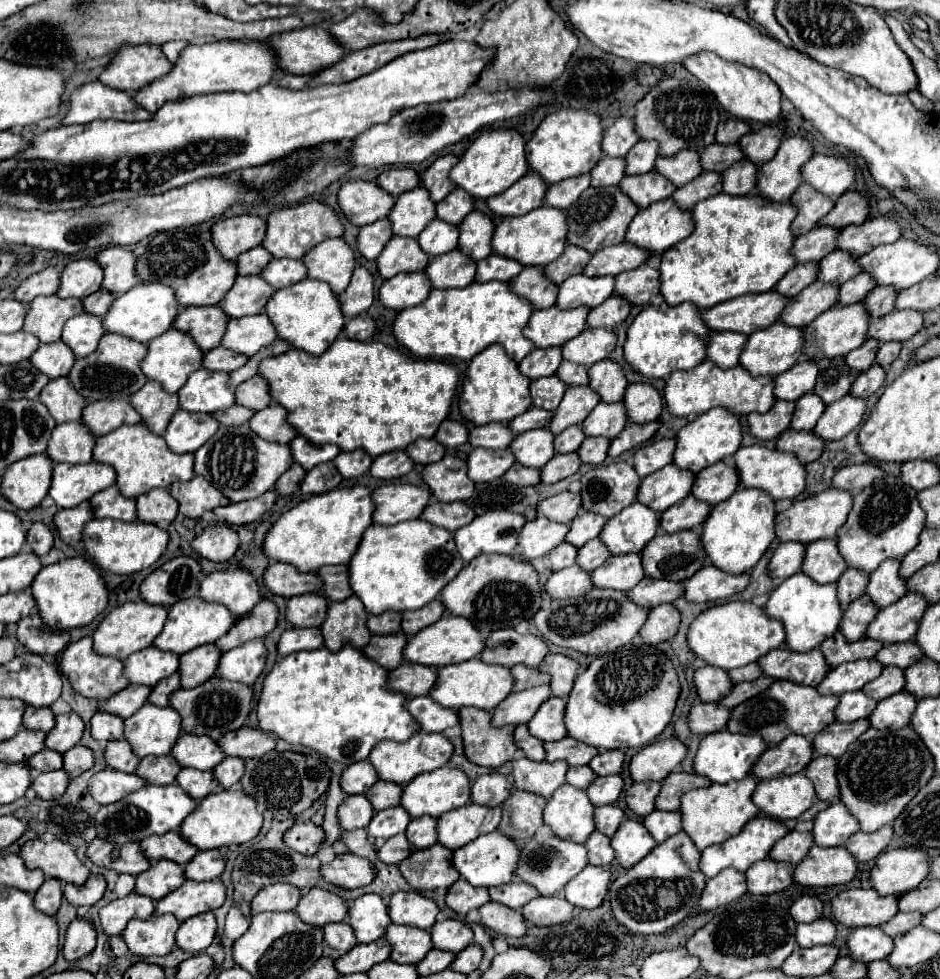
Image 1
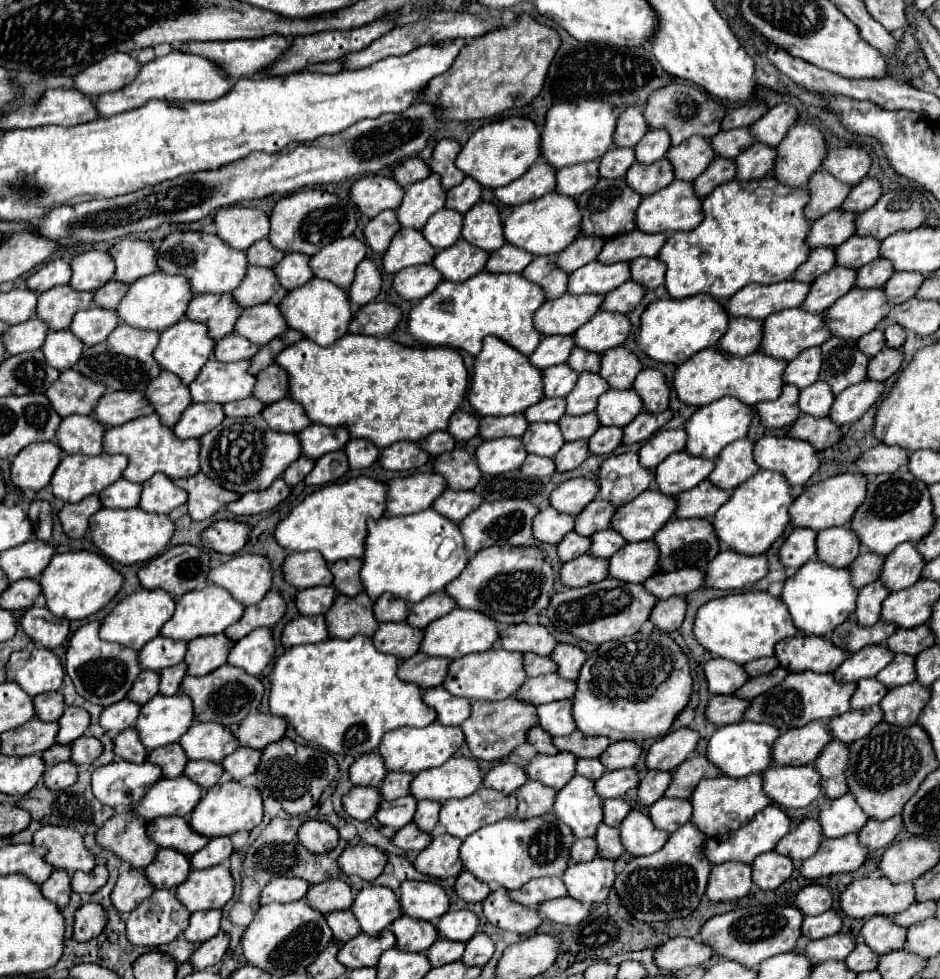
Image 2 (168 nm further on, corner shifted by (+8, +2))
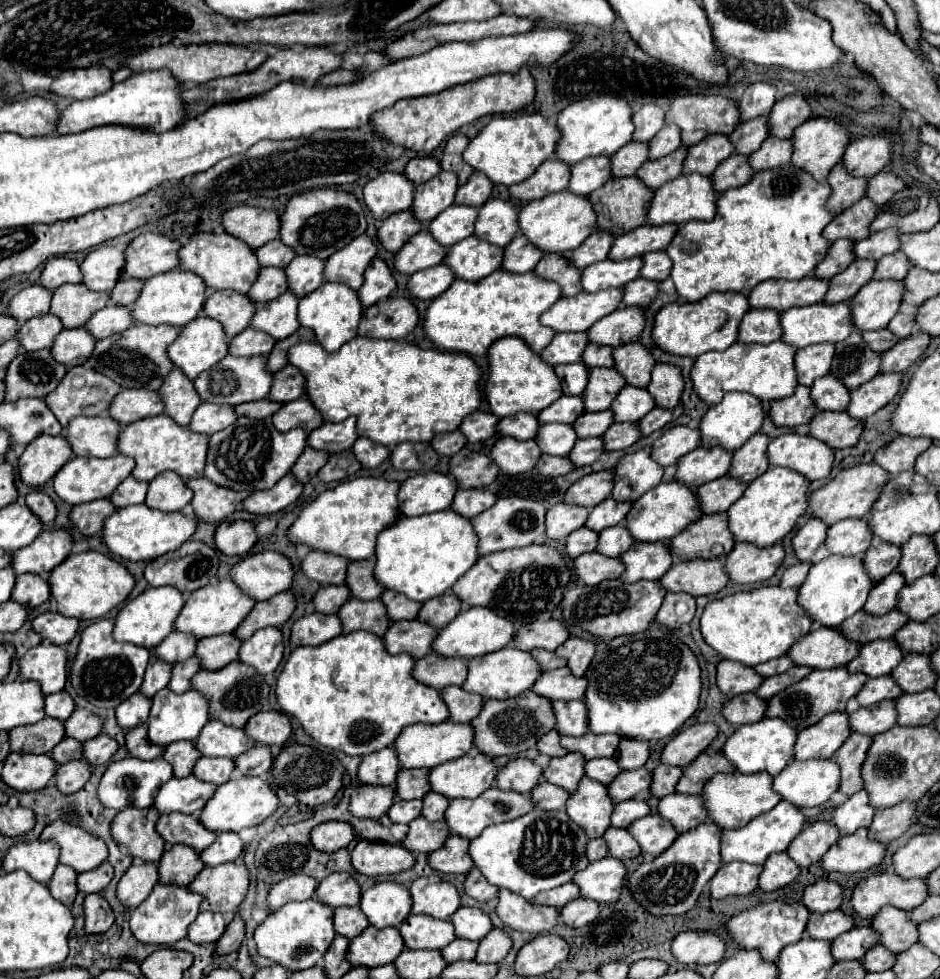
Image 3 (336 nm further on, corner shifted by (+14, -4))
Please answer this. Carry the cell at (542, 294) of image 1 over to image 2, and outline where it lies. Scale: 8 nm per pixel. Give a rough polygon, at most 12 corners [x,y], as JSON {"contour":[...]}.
{"contour":[[535,257],[521,273],[545,299],[567,289],[567,273],[555,257]]}

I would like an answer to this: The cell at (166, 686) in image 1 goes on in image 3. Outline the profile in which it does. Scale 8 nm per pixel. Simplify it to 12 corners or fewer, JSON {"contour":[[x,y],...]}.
{"contour":[[199,657],[173,665],[169,689],[185,693],[201,669]]}

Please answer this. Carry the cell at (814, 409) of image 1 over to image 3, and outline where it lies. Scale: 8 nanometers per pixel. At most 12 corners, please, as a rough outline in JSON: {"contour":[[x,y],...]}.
{"contour":[[831,373],[811,385],[811,395],[821,411],[845,411],[849,389]]}

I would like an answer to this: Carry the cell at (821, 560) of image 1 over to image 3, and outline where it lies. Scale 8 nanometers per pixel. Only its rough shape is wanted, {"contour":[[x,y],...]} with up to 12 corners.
{"contour":[[865,519],[829,527],[827,547],[839,555],[863,555],[873,541]]}

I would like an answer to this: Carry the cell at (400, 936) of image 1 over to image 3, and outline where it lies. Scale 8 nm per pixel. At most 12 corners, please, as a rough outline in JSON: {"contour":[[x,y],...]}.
{"contour":[[411,913],[399,931],[409,949],[443,949],[453,923]]}

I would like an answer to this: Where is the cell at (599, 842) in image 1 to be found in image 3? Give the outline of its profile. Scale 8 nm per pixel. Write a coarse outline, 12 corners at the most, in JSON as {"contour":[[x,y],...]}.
{"contour":[[609,827],[603,835],[609,853],[627,861],[641,855],[641,847],[627,829]]}

